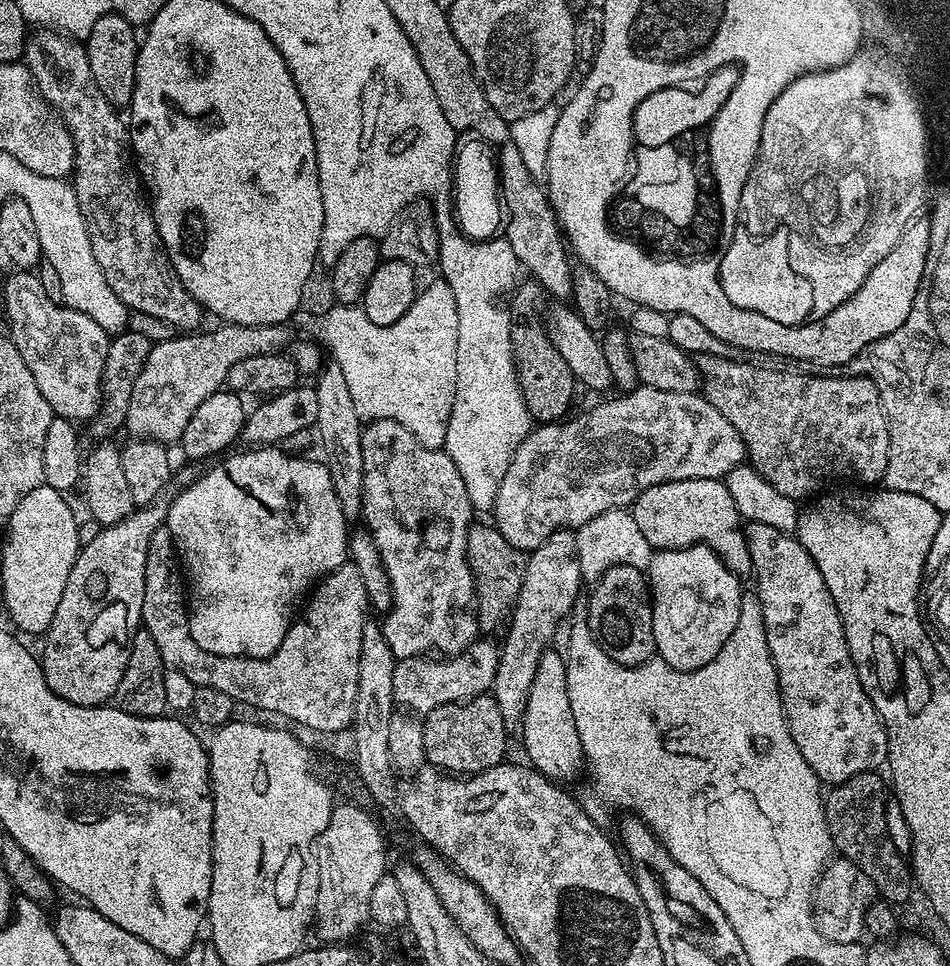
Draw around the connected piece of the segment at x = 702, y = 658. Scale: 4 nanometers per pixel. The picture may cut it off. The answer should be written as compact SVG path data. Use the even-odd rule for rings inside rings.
M692 544L689 548L662 548L653 551L652 561L648 563L646 569L646 579L650 585L650 599L652 601L652 629L654 630L654 642L656 643L655 655L657 657L661 656L669 664L669 669L672 672L693 672L699 668L705 668L718 654L718 650L722 650L722 646L726 646L726 638L730 638L730 634L734 634L734 626L738 626L742 598L745 595L740 589L740 584L742 584L741 577L735 576L721 562L720 555L713 548L708 548L704 544Z

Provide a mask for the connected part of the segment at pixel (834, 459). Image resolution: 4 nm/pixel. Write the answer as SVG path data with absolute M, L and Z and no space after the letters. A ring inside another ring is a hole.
M699 356L695 357L696 368L700 372L700 383L702 385L702 394L714 406L714 410L719 410L738 430L738 434L744 443L746 460L751 467L755 468L774 490L781 491L790 499L800 502L803 496L811 497L817 491L823 480L861 480L861 485L872 486L877 482L883 481L886 462L888 461L888 447L890 446L890 434L888 433L888 417L884 415L884 403L880 401L880 392L868 376L850 376L841 374L841 376L811 376L808 372L783 372L780 368L759 368L756 364L747 364L744 360L731 360L728 356Z

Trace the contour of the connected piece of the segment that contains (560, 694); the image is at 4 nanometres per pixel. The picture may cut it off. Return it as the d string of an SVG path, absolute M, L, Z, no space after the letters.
M555 650L542 654L538 662L538 674L530 685L530 698L526 698L526 714L522 721L524 752L527 763L541 772L547 780L565 782L572 780L585 767L584 751L576 725L576 713L572 710L570 668Z

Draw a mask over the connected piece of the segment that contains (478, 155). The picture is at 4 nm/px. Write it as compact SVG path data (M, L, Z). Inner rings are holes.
M469 137L457 147L457 153L453 161L453 187L452 207L460 212L462 218L463 229L468 239L477 242L481 240L491 239L497 235L496 230L501 229L504 220L504 211L502 205L502 197L499 191L499 169L496 166L495 149L493 145L481 140L480 137Z

